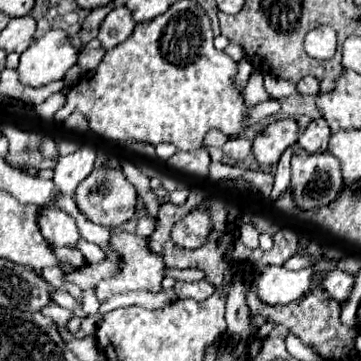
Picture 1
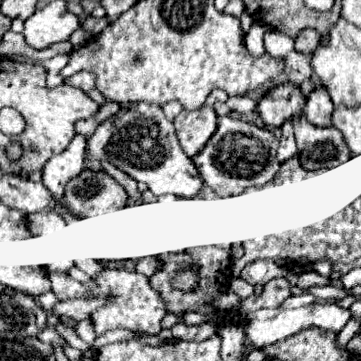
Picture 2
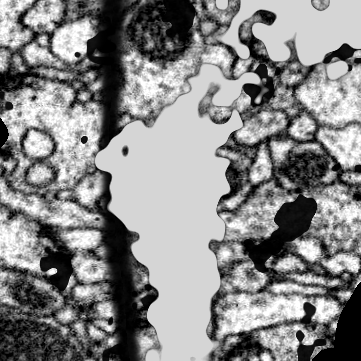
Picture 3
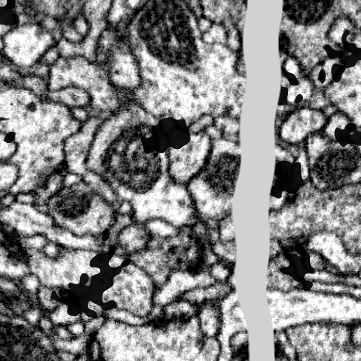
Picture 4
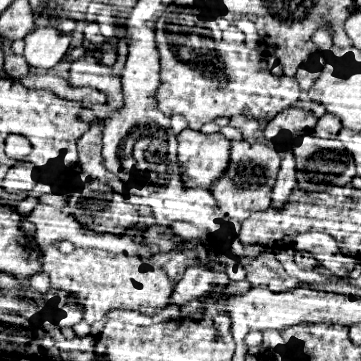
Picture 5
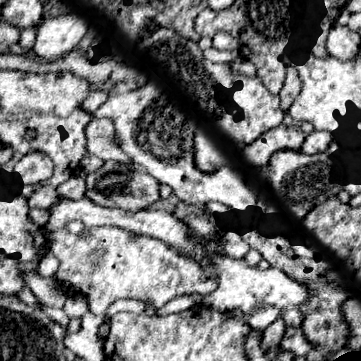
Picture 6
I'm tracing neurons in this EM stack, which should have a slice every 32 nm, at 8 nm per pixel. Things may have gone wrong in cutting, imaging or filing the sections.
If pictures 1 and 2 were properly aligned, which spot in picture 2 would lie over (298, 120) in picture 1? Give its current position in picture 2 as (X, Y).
(298, 84)

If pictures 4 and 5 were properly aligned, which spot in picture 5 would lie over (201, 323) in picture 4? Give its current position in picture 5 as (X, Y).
(215, 323)

